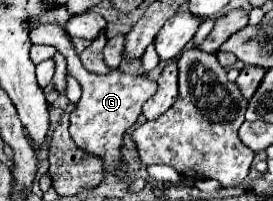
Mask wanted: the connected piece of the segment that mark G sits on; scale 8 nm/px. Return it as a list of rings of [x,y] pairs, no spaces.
[[[37,24],[31,30],[31,42],[33,44],[47,44],[47,46],[57,48],[67,60],[67,72],[73,74],[83,88],[83,96],[81,96],[77,108],[71,112],[69,134],[71,134],[73,142],[83,152],[101,158],[105,172],[111,172],[111,174],[119,176],[119,180],[125,180],[127,178],[127,168],[121,166],[123,164],[123,152],[121,152],[123,150],[123,134],[139,120],[141,106],[145,104],[145,100],[149,100],[155,94],[157,82],[151,80],[149,76],[125,74],[119,68],[111,70],[105,76],[87,72],[83,68],[79,56],[75,54],[75,48],[69,40],[69,34],[57,24],[41,24],[41,26]]]

